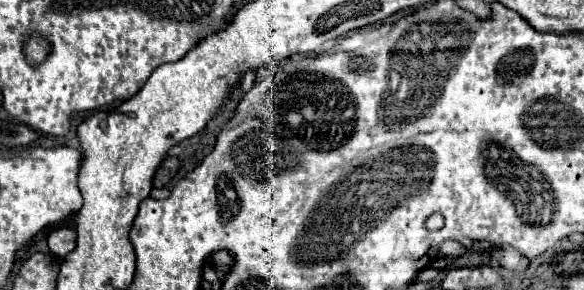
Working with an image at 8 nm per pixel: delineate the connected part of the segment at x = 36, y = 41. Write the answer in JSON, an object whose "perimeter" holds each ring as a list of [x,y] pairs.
{"perimeter":[[[32,35],[28,41],[26,41],[26,47],[24,47],[26,51],[30,51],[28,53],[28,61],[34,65],[34,63],[40,63],[40,61],[44,61],[46,59],[46,55],[48,55],[48,43],[46,43],[46,39],[42,39],[40,35]]]}

